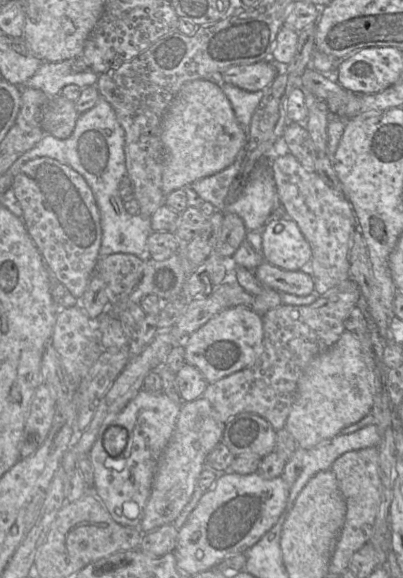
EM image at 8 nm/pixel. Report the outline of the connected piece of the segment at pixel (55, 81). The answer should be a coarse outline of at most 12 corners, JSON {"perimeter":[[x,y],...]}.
{"perimeter":[[75,59],[42,62],[23,86],[48,97],[75,84],[96,85],[92,71],[75,73]]}

